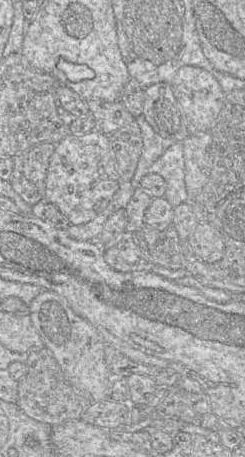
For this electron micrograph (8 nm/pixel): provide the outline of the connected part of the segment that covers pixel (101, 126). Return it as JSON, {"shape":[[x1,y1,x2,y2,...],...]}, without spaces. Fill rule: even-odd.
{"shape":[[95,99,86,101,90,115,96,120,96,129,104,135,109,135,134,120,134,116,119,101,107,102]]}

